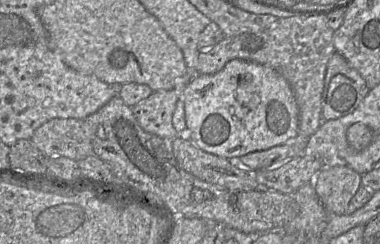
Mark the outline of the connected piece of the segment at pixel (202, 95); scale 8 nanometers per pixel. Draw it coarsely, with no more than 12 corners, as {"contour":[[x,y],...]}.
{"contour":[[233,59],[184,88],[189,139],[230,159],[298,135],[287,80]]}

